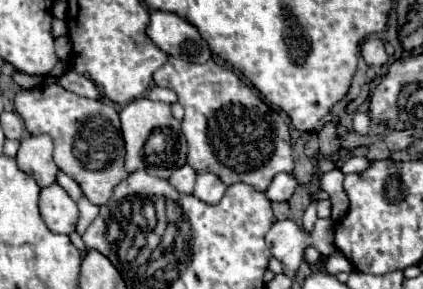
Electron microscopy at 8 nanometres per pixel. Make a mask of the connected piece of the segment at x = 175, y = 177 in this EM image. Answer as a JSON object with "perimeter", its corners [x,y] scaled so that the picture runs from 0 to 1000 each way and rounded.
{"perimeter":[[[437,571],[437,578],[418,585],[418,592],[404,606],[400,633],[404,633],[423,668],[456,668],[456,640],[461,640],[461,592],[456,592],[447,571]]]}

